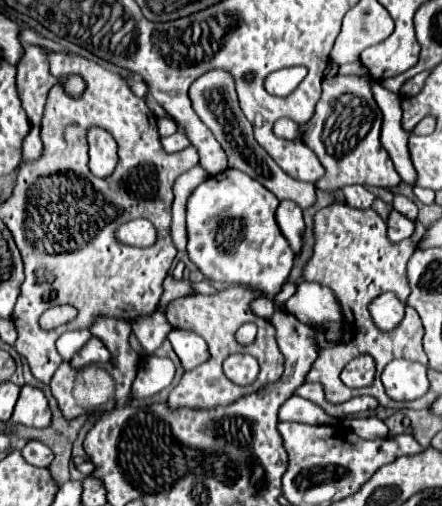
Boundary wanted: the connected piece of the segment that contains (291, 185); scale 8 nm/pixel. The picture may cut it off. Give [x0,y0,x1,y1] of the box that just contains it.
[190,70,316,210]

